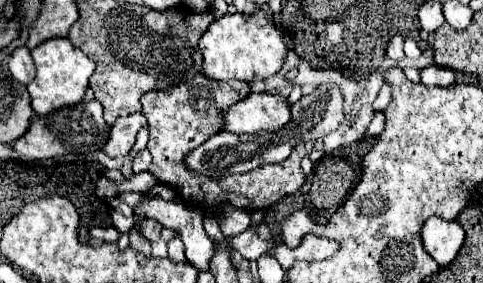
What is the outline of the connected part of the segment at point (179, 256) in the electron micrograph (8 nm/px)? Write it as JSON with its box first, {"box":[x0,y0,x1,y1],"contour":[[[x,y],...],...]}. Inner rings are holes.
{"box":[167,237,187,263],"contour":[[[179,237],[173,239],[173,241],[169,241],[167,247],[169,247],[169,259],[171,261],[177,261],[177,263],[185,263],[187,261],[185,253],[183,253],[183,243],[181,243]]]}

